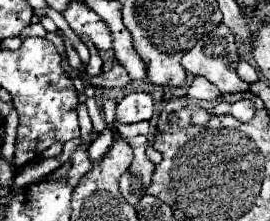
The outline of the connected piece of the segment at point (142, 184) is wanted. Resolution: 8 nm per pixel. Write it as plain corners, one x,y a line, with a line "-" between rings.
139,135
139,137
133,137
129,141
129,145
133,147
133,153
135,153
135,159
131,163
131,167
121,175
121,195
131,203
131,205
137,205
139,203
139,197
143,197
151,185
151,175
153,175
153,163
149,161
147,157
147,147
149,147
149,141
147,137

